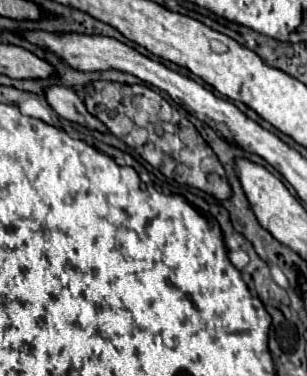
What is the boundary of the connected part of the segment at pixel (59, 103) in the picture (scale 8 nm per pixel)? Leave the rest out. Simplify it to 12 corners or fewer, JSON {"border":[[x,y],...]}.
{"border":[[61,85],[43,91],[57,115],[89,129],[107,131],[95,121],[75,91]]}

